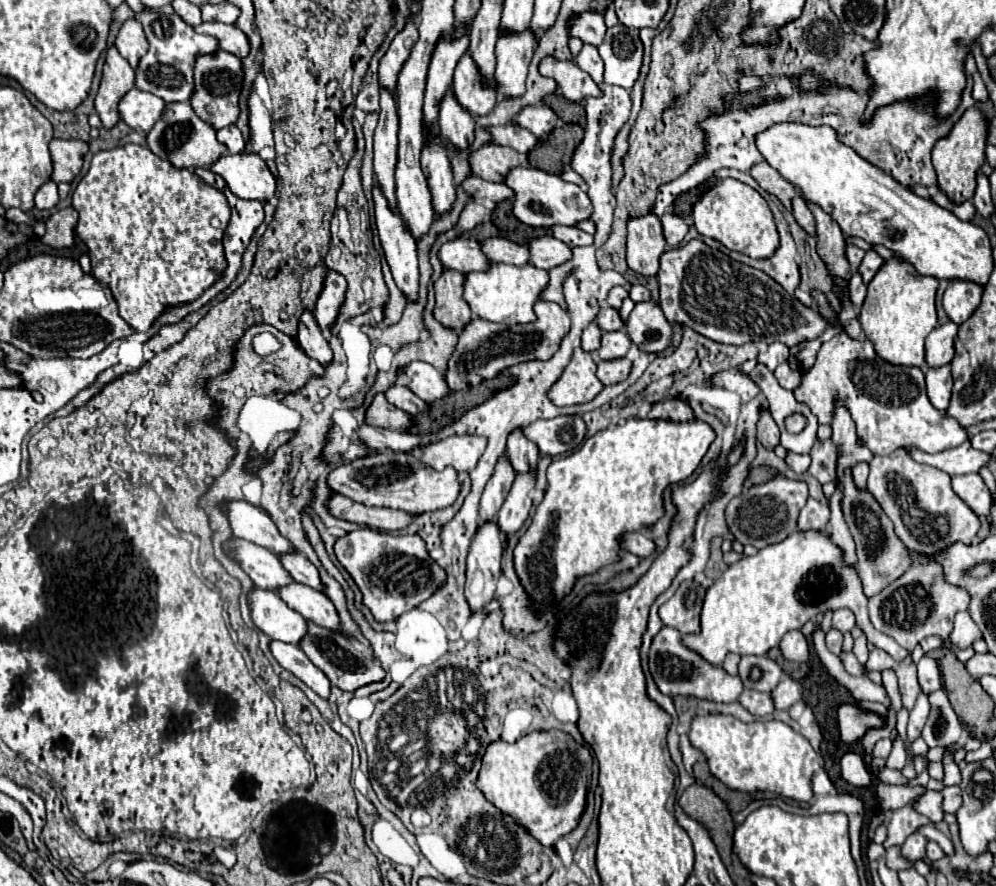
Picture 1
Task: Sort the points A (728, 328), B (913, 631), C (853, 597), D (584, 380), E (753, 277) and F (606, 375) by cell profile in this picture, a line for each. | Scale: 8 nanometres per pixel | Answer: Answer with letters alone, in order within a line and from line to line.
A E
B
C
D
F

